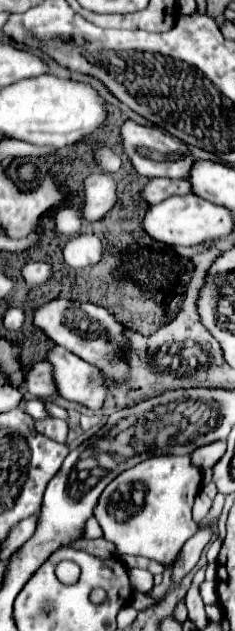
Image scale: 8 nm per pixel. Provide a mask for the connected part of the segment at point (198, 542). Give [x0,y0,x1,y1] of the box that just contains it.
[172,525,214,583]

